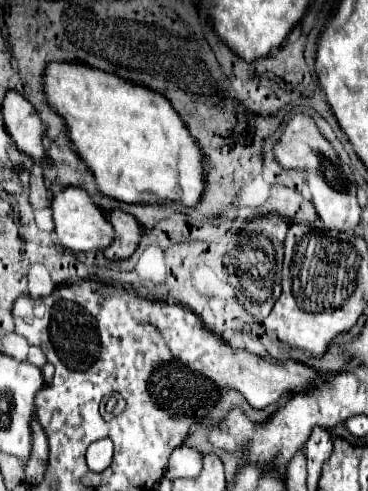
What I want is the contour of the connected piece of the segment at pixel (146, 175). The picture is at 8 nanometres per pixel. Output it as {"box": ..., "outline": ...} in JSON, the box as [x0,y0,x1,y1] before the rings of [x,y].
{"box":[43,62,205,206],"outline":[[[51,62],[43,72],[43,90],[49,108],[63,118],[77,156],[87,164],[97,188],[105,196],[139,204],[163,204],[167,200],[185,206],[197,204],[203,192],[205,160],[197,142],[163,94],[79,62]]]}

